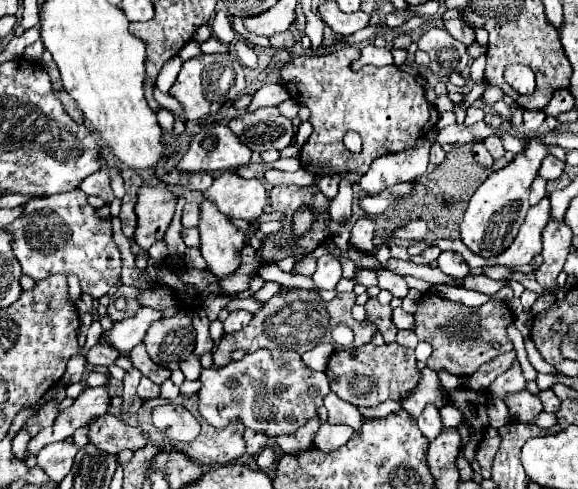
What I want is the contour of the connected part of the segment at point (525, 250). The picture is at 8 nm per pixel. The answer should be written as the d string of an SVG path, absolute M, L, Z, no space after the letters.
M543 198L539 204L531 206L527 216L525 216L525 222L519 228L519 234L517 234L515 242L503 254L499 254L495 258L479 258L479 256L475 256L461 240L445 238L445 240L435 240L433 244L439 246L441 250L459 252L467 260L467 264L471 268L523 266L523 264L529 264L537 254L541 254L541 232L543 232L545 224L547 224L549 210L551 210L549 198Z

